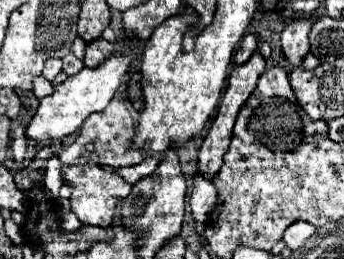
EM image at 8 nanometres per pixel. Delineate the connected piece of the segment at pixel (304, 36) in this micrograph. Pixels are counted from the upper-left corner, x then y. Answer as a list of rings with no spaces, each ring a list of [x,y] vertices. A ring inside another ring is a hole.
[[[293,18],[281,32],[283,54],[293,66],[299,66],[301,58],[309,52],[309,32],[311,32],[309,18]]]

